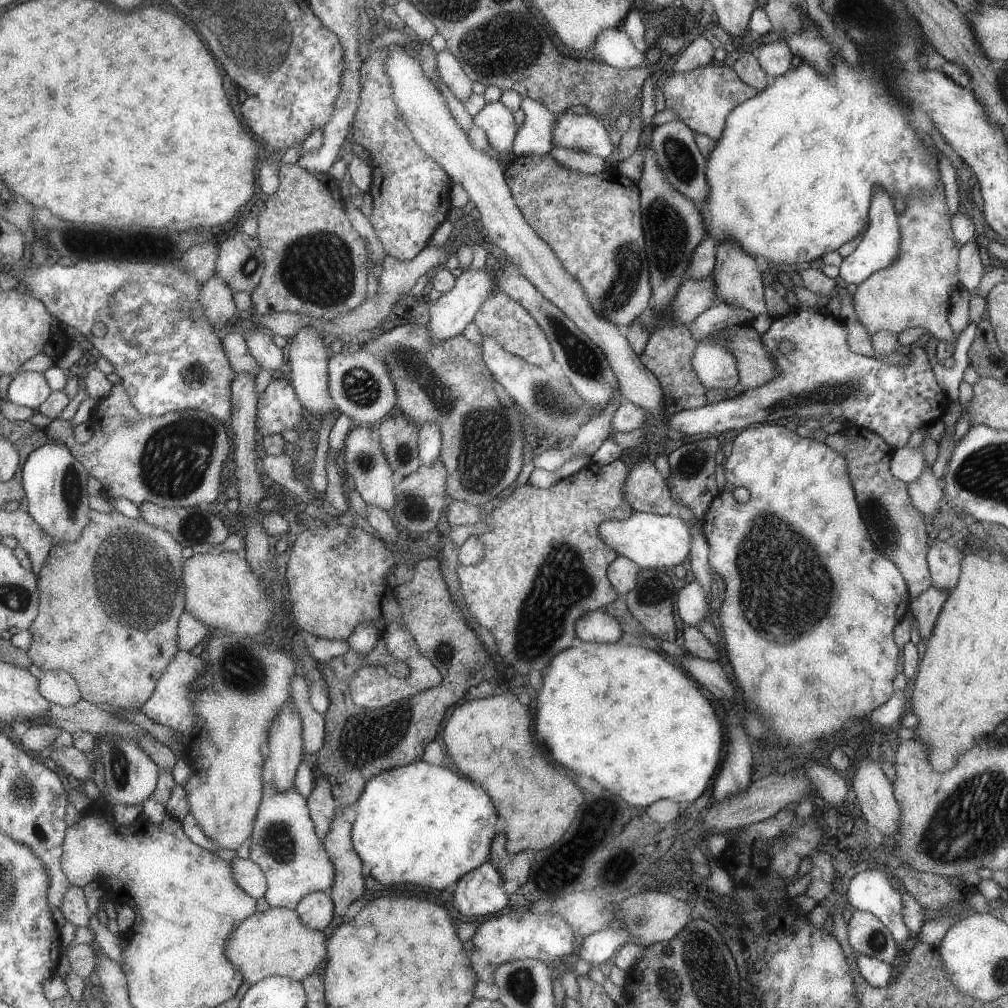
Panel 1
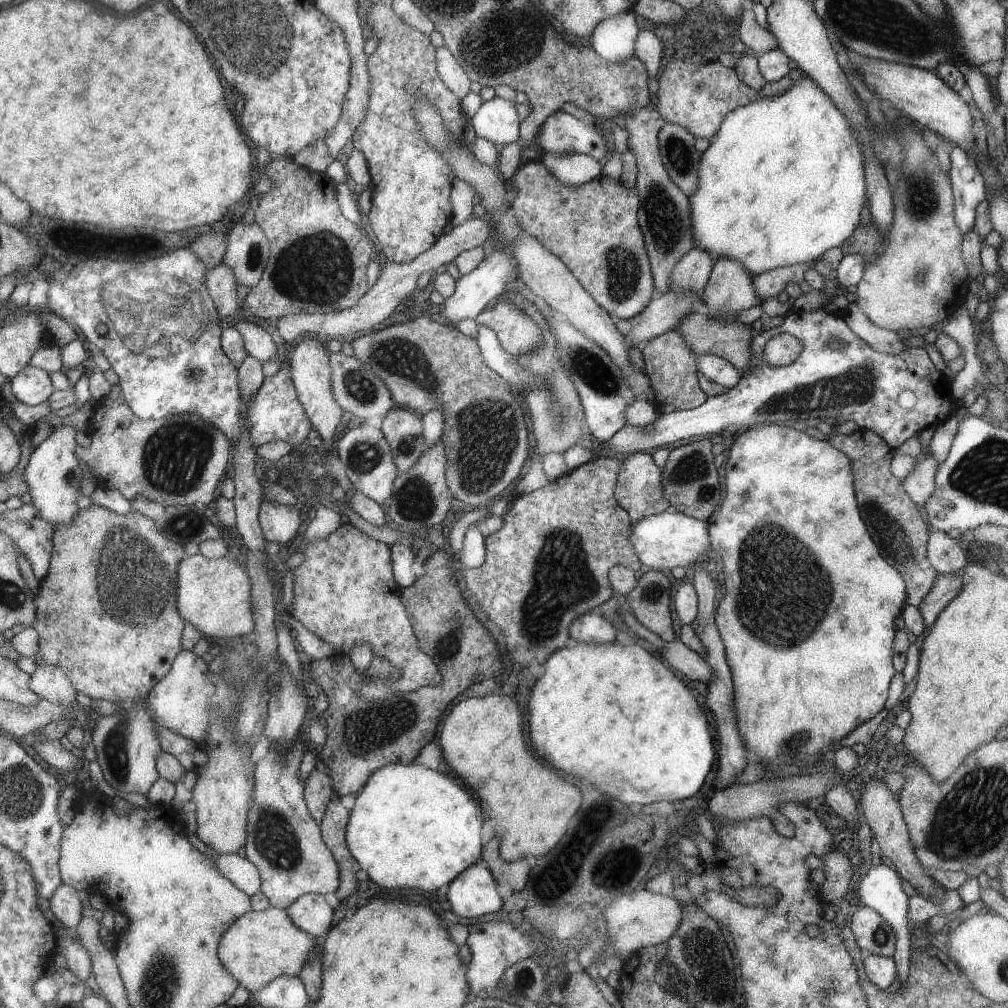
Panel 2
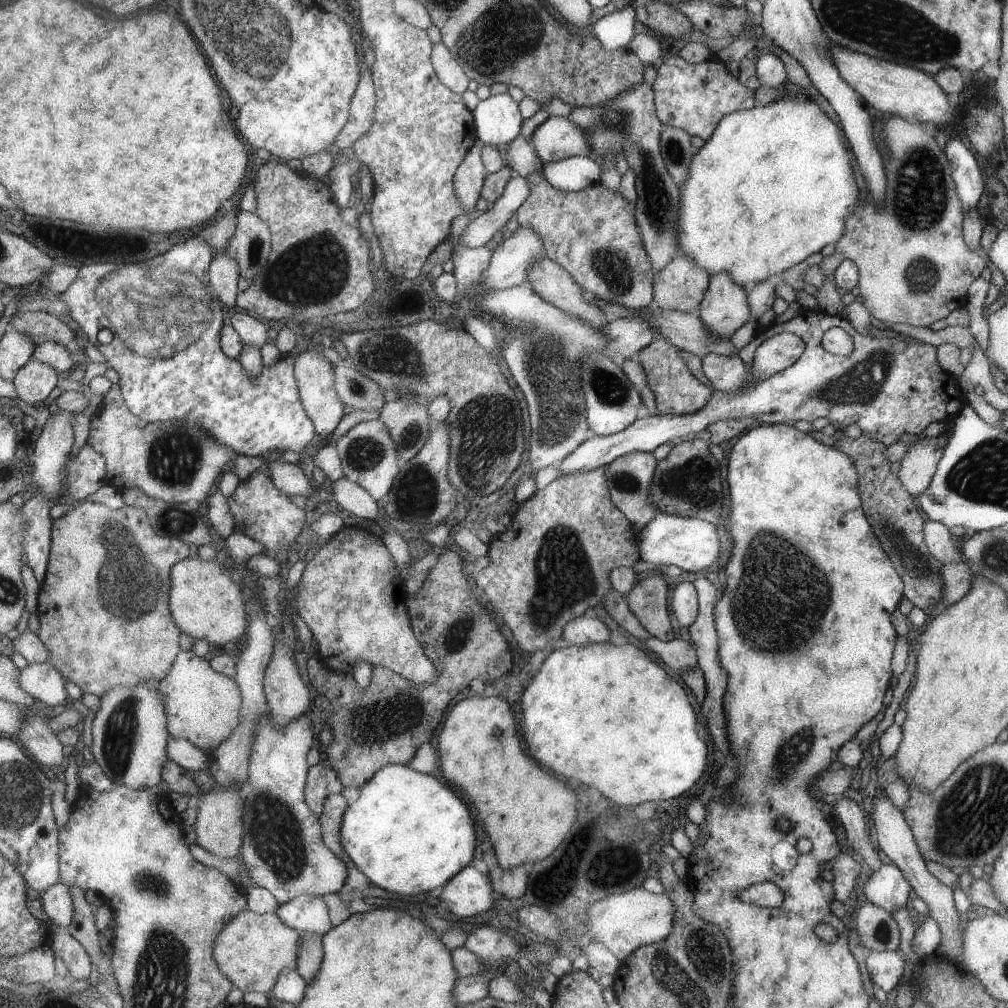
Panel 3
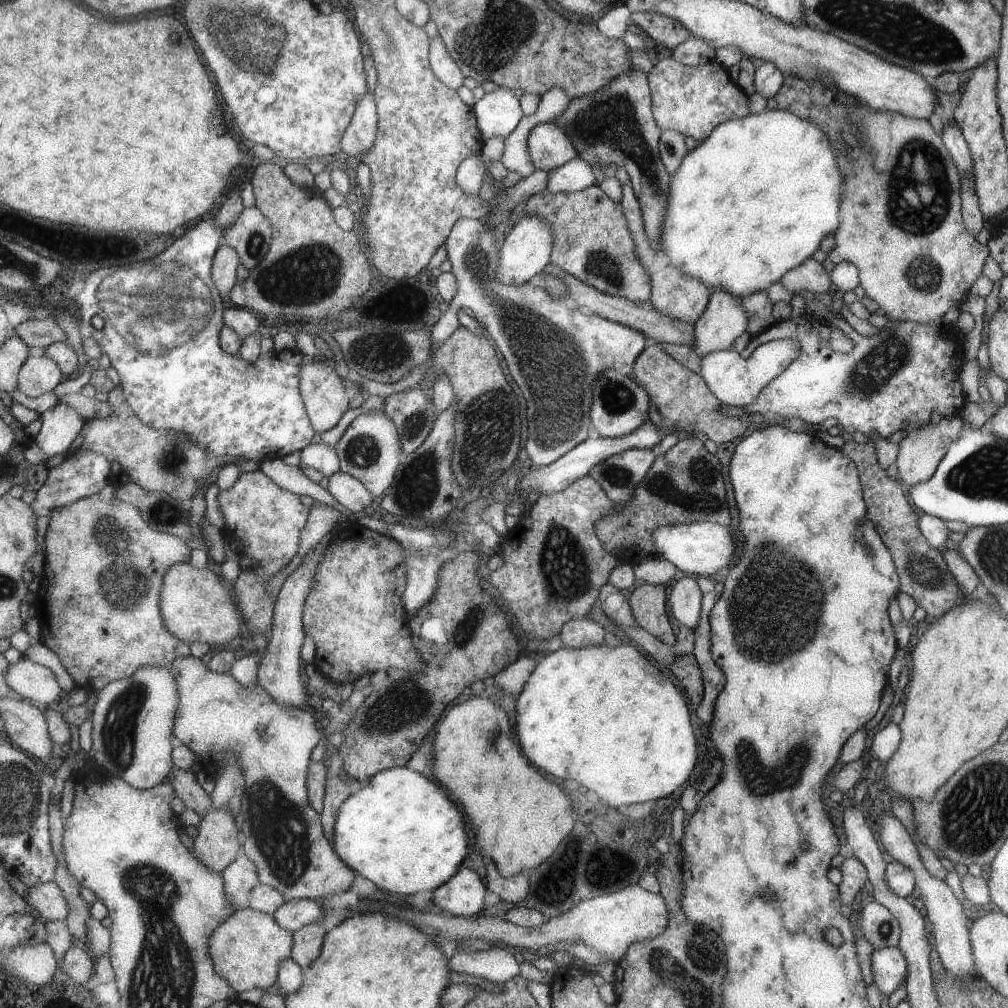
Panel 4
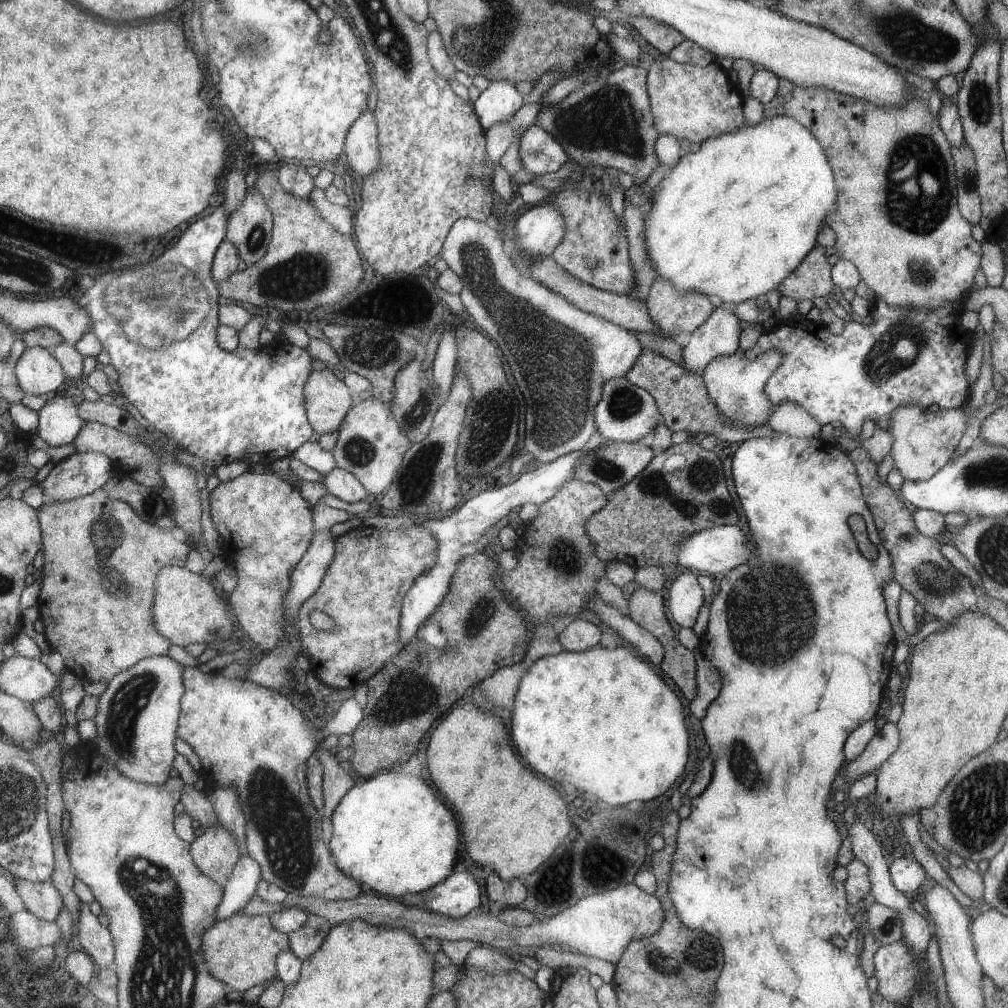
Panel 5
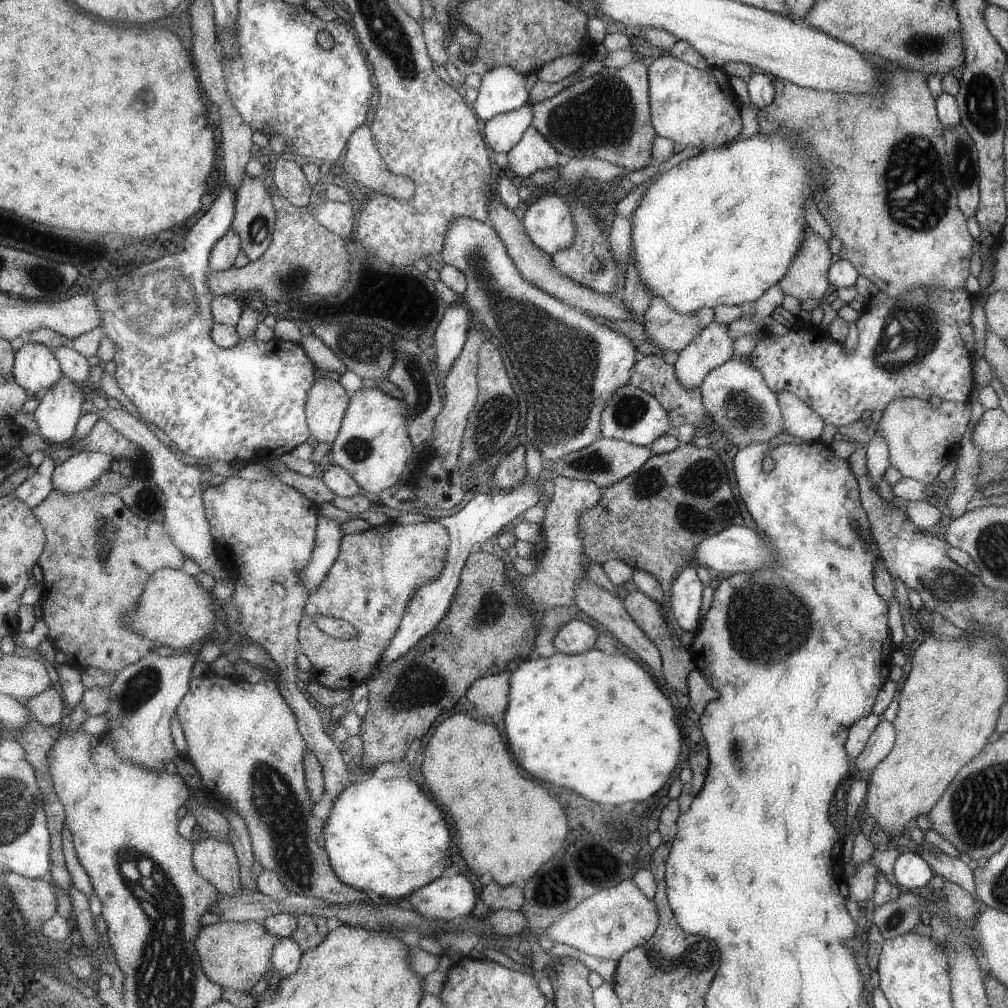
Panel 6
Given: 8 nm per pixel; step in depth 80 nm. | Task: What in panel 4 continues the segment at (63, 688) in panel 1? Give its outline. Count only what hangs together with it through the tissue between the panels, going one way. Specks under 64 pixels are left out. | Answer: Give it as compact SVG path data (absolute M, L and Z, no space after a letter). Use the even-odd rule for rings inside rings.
M26 657L15 664L11 663L7 682L12 690L40 707L56 702L62 690L53 670L35 664Z

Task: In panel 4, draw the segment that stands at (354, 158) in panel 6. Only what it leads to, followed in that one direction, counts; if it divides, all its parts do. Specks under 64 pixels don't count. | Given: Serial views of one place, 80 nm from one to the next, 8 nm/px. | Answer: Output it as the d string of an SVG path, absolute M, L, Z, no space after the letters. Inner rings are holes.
M367 89L367 94L363 94L363 97L359 98L358 105L354 109L354 117L351 118L350 125L347 126L345 133L343 134L343 139L341 141L340 150L343 151L347 156L357 157L361 152L365 152L371 144L373 144L373 138L375 138L375 130L377 125L376 107L374 94L369 93Z

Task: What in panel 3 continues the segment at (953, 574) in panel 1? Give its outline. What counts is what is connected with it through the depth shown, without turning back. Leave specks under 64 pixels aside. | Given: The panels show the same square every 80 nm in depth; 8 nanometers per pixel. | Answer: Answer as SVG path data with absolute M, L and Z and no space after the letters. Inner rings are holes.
M927 520L927 524L923 526L923 535L931 558L937 560L941 566L963 560L959 546L943 524Z

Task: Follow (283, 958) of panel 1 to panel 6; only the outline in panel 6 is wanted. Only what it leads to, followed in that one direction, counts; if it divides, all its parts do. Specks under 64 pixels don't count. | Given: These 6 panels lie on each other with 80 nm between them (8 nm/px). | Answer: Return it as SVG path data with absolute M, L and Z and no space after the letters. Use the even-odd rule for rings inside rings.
M224 921L202 926L195 934L194 945L200 958L200 966L211 982L219 984L223 989L239 990L248 994L263 976L268 975L270 954L280 941L280 937L269 934L261 922L256 921Z

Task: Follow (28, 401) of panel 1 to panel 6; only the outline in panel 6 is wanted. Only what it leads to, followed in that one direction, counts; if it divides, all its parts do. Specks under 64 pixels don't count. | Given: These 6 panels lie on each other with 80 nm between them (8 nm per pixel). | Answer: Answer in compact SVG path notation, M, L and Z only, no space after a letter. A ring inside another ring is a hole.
M26 342L18 351L14 379L32 396L41 397L65 376L56 350L43 343Z

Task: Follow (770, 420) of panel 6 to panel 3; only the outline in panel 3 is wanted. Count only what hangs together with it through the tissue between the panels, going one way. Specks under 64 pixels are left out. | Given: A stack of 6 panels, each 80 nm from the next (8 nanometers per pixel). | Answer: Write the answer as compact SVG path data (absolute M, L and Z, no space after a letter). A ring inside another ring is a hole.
M783 332L768 338L756 348L753 355L751 373L754 381L784 372L803 352L803 340L797 335ZM705 354L701 357L701 370L705 378L711 382L715 392L735 394L735 390L745 382L746 366L738 356L719 356Z

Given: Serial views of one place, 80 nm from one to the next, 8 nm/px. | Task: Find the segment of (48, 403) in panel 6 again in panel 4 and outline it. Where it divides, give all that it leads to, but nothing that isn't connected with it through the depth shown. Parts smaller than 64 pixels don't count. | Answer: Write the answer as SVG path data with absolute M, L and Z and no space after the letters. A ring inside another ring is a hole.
M58 402L41 415L42 427L35 443L43 452L43 463L63 453L70 453L71 444L82 433L84 421L79 412L63 402Z

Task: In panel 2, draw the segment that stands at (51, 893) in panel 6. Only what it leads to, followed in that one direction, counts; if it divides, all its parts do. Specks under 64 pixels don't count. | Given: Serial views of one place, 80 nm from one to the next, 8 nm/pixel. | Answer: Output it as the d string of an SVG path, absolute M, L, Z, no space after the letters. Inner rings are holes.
M63 883L59 888L54 892L54 896L50 898L50 908L53 912L53 915L57 920L62 922L65 928L69 928L69 930L75 930L77 926L80 925L84 915L84 906L81 904L83 900L83 889L77 890L72 886L66 885Z

